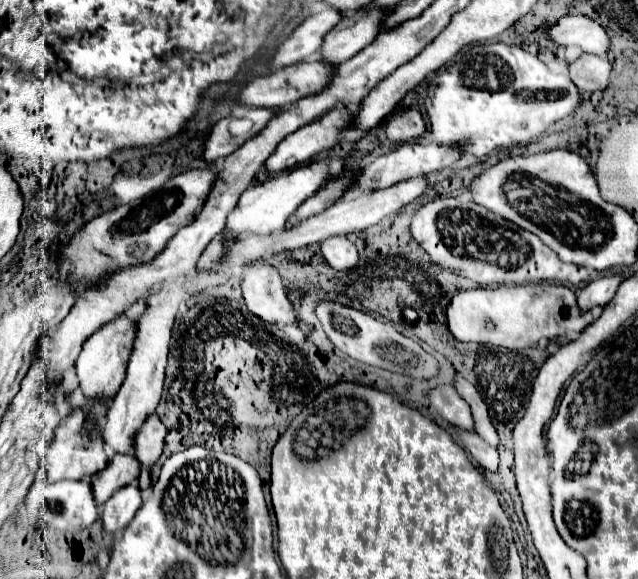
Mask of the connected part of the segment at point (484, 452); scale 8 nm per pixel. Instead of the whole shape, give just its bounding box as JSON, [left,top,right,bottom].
[457,430,499,472]

